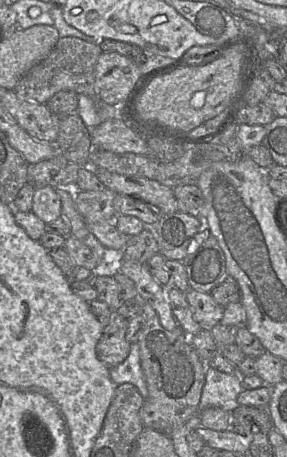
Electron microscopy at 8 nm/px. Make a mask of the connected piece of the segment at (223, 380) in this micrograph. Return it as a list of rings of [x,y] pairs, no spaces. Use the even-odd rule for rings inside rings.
[[[207,366],[199,411],[209,407],[219,407],[232,412],[239,406],[237,397],[241,391],[243,391],[241,376],[237,372],[229,374]]]

